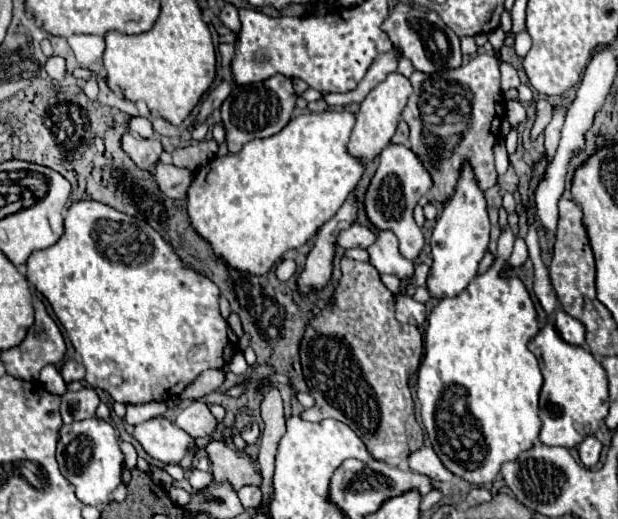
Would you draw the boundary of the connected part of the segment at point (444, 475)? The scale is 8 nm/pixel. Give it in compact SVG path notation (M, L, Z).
M423 446L421 450L413 452L409 456L409 468L413 472L419 472L419 474L429 476L431 480L443 482L443 484L451 482L455 478L455 474L443 466L443 462L439 460L439 456L433 452L431 446Z

